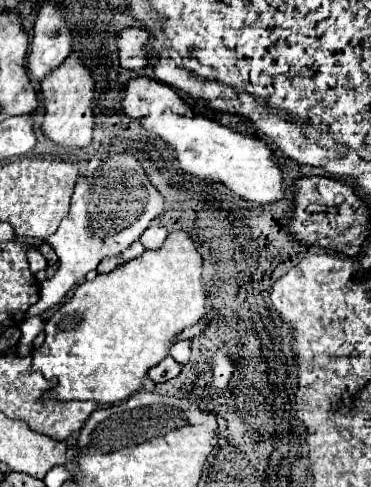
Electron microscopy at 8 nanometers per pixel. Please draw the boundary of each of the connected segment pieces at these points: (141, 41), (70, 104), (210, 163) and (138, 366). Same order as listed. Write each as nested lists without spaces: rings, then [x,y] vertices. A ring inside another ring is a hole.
[[[122,28],[112,34],[112,40],[118,46],[118,60],[122,68],[140,70],[146,66],[146,46],[150,32],[146,28]]]
[[[70,54],[58,70],[50,72],[40,84],[42,104],[44,104],[44,122],[42,132],[54,144],[62,148],[86,148],[92,140],[94,116],[92,116],[92,96],[94,96],[94,80],[90,72],[82,66],[78,54]]]
[[[164,110],[158,116],[144,116],[140,118],[140,126],[144,130],[154,132],[160,136],[172,150],[176,152],[176,160],[182,168],[182,172],[198,176],[202,180],[214,180],[228,190],[236,192],[240,198],[266,204],[276,202],[284,196],[284,184],[280,168],[274,162],[274,152],[270,146],[258,138],[250,138],[244,134],[238,134],[226,126],[220,126],[214,120],[202,118],[202,116],[180,116],[172,110]]]
[[[172,232],[160,250],[146,250],[142,256],[122,264],[110,274],[98,274],[90,282],[82,282],[74,290],[74,296],[52,314],[44,326],[44,344],[32,350],[32,370],[42,372],[44,378],[58,380],[42,398],[58,402],[94,400],[100,408],[130,398],[140,390],[148,370],[168,356],[172,338],[176,338],[180,330],[196,324],[202,316],[202,258],[186,232]]]

